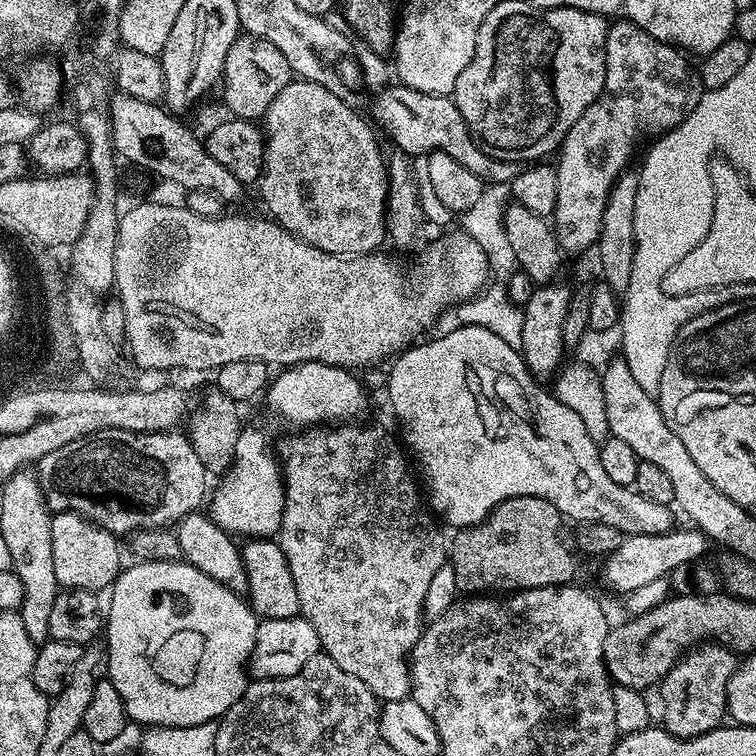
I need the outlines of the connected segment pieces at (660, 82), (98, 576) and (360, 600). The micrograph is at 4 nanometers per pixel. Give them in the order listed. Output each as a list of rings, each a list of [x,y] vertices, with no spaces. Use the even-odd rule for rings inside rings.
[[[620,18],[620,21],[609,23],[608,33],[606,34],[606,82],[604,83],[605,95],[598,97],[590,106],[586,106],[586,110],[582,114],[582,118],[578,118],[576,127],[571,128],[564,136],[564,141],[560,143],[558,149],[558,157],[560,161],[555,161],[556,177],[558,178],[558,202],[554,202],[554,210],[552,211],[550,220],[554,225],[556,240],[560,244],[561,253],[568,252],[584,252],[593,247],[598,238],[598,234],[602,230],[602,210],[606,210],[606,198],[610,194],[610,190],[614,186],[614,182],[620,177],[620,173],[629,167],[628,159],[632,156],[632,151],[636,148],[636,136],[652,136],[651,138],[659,137],[661,134],[676,128],[684,121],[685,116],[688,116],[694,110],[694,106],[698,106],[702,95],[702,85],[697,69],[688,65],[689,57],[685,55],[681,49],[673,48],[670,44],[664,44],[658,38],[654,38],[650,34],[646,34],[646,30],[642,30],[638,26],[634,26],[632,21],[627,18]],[[584,128],[600,128],[600,164],[592,157],[592,144],[588,141],[588,132]]]
[[[57,512],[53,515],[50,543],[54,549],[54,574],[65,589],[84,588],[87,592],[99,593],[100,588],[111,586],[122,571],[121,541],[77,512]]]
[[[340,422],[335,426],[313,426],[307,430],[297,431],[292,434],[296,436],[288,436],[281,442],[278,460],[282,465],[284,478],[284,513],[278,533],[278,543],[282,554],[286,554],[290,574],[294,574],[294,587],[298,590],[300,615],[310,622],[310,626],[314,626],[320,639],[323,655],[334,658],[334,662],[338,662],[338,666],[342,666],[346,674],[354,674],[354,678],[366,682],[366,686],[370,686],[370,690],[376,695],[377,701],[406,700],[409,699],[412,691],[412,673],[408,659],[426,624],[424,619],[426,590],[430,587],[434,574],[438,574],[438,570],[446,562],[446,536],[444,540],[443,534],[440,533],[441,525],[426,507],[421,489],[418,484],[418,489],[416,489],[416,484],[412,481],[411,474],[408,473],[408,464],[404,461],[405,449],[401,447],[398,440],[398,445],[396,445],[395,438],[386,429],[379,428],[376,424],[360,423],[364,422]]]

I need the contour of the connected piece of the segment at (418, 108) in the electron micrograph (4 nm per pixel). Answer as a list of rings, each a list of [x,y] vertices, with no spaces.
[[[396,82],[381,90],[379,94],[373,95],[371,99],[373,99],[371,119],[375,127],[381,133],[384,131],[400,147],[397,149],[401,153],[415,158],[420,155],[423,157],[429,152],[445,152],[450,154],[450,158],[455,158],[462,166],[466,166],[466,170],[478,174],[478,178],[487,183],[511,185],[513,178],[518,175],[517,165],[513,161],[487,156],[476,145],[476,139],[470,134],[452,96],[422,94]]]

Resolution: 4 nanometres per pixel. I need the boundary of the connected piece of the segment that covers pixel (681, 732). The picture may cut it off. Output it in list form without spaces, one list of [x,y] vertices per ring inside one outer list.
[[[715,642],[685,652],[658,685],[660,704],[664,707],[662,727],[683,740],[721,727],[728,710],[728,680],[736,673],[737,663],[738,656],[733,649]]]

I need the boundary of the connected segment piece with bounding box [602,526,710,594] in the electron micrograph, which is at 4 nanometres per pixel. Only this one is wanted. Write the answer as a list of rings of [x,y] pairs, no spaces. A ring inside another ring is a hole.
[[[695,526],[685,527],[685,532],[673,530],[666,534],[638,534],[637,536],[625,536],[622,546],[618,546],[618,550],[609,552],[603,557],[604,564],[604,580],[618,594],[625,594],[638,588],[638,586],[649,585],[654,579],[662,579],[669,577],[671,572],[678,566],[686,566],[687,564],[697,563],[710,549],[710,541],[705,532],[700,531]]]

